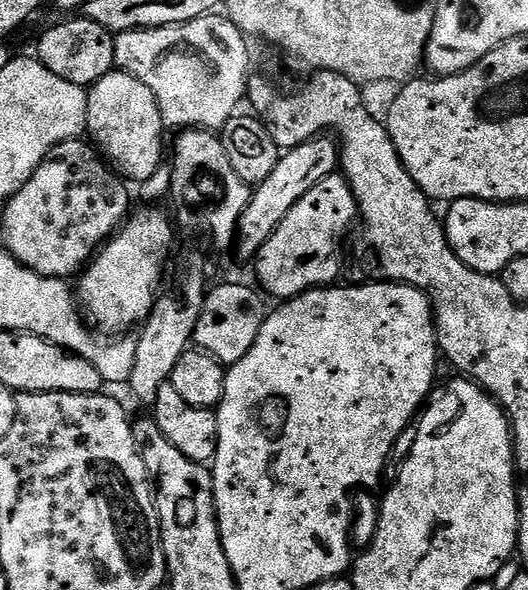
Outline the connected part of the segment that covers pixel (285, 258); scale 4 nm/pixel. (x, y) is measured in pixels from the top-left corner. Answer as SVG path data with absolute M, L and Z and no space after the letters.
M344 175L328 176L315 190L307 190L307 194L287 210L287 218L279 222L275 234L267 238L256 257L260 287L270 297L292 298L313 288L336 285L341 276L341 243L358 216L357 200Z

